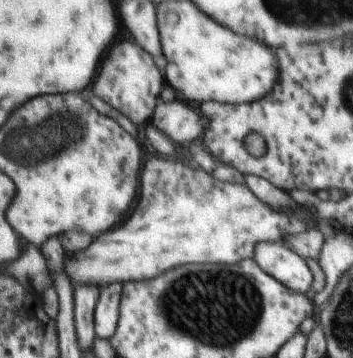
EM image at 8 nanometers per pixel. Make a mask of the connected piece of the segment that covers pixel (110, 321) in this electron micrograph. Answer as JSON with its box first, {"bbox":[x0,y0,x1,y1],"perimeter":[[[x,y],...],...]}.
{"bbox":[94,285,120,339],"perimeter":[[[108,285],[108,289],[100,289],[98,301],[94,305],[94,333],[98,339],[107,339],[114,335],[118,325],[118,297],[120,285]]]}

